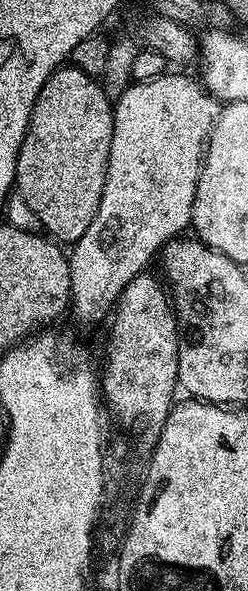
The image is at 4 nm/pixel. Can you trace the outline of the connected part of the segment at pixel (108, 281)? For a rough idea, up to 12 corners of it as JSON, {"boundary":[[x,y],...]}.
{"boundary":[[165,73],[114,100],[70,314],[99,323],[191,227],[221,110]]}

